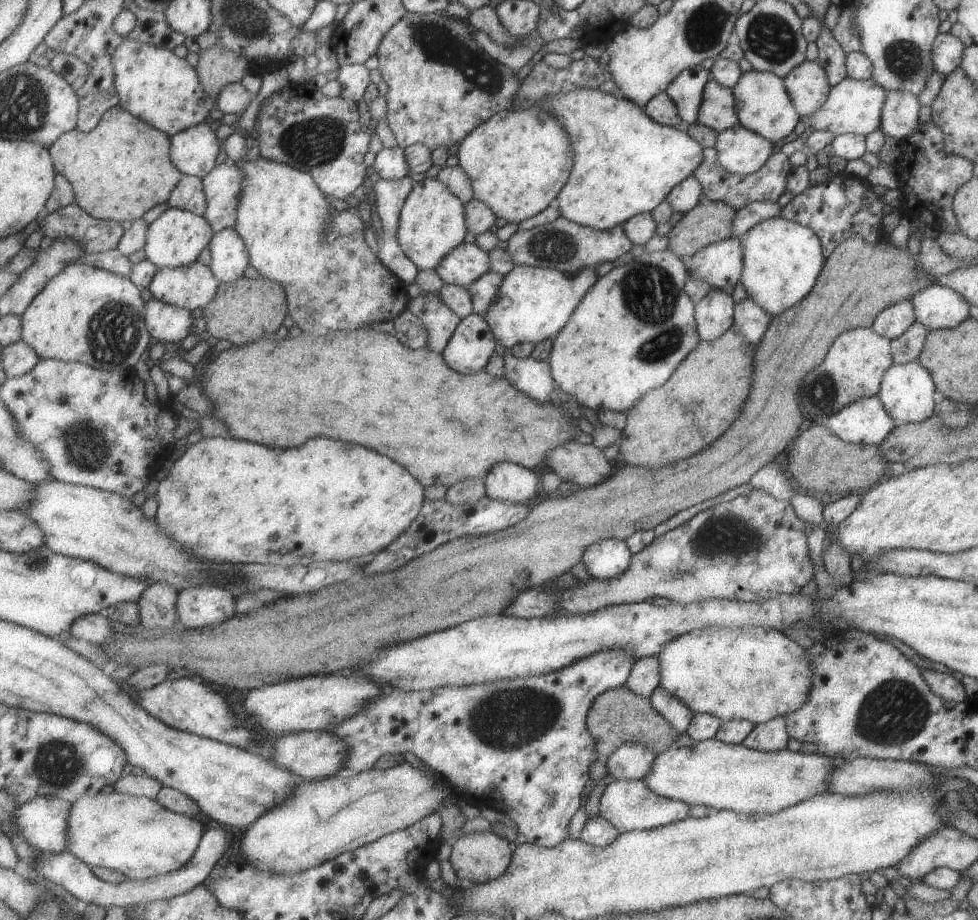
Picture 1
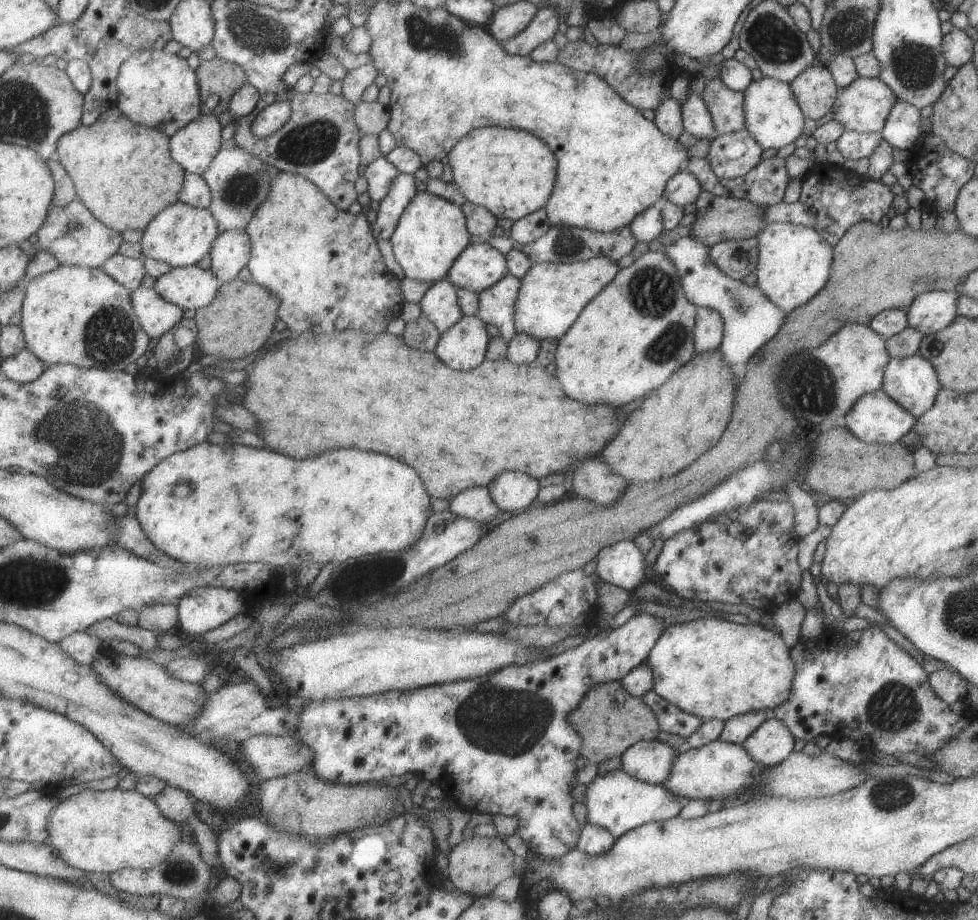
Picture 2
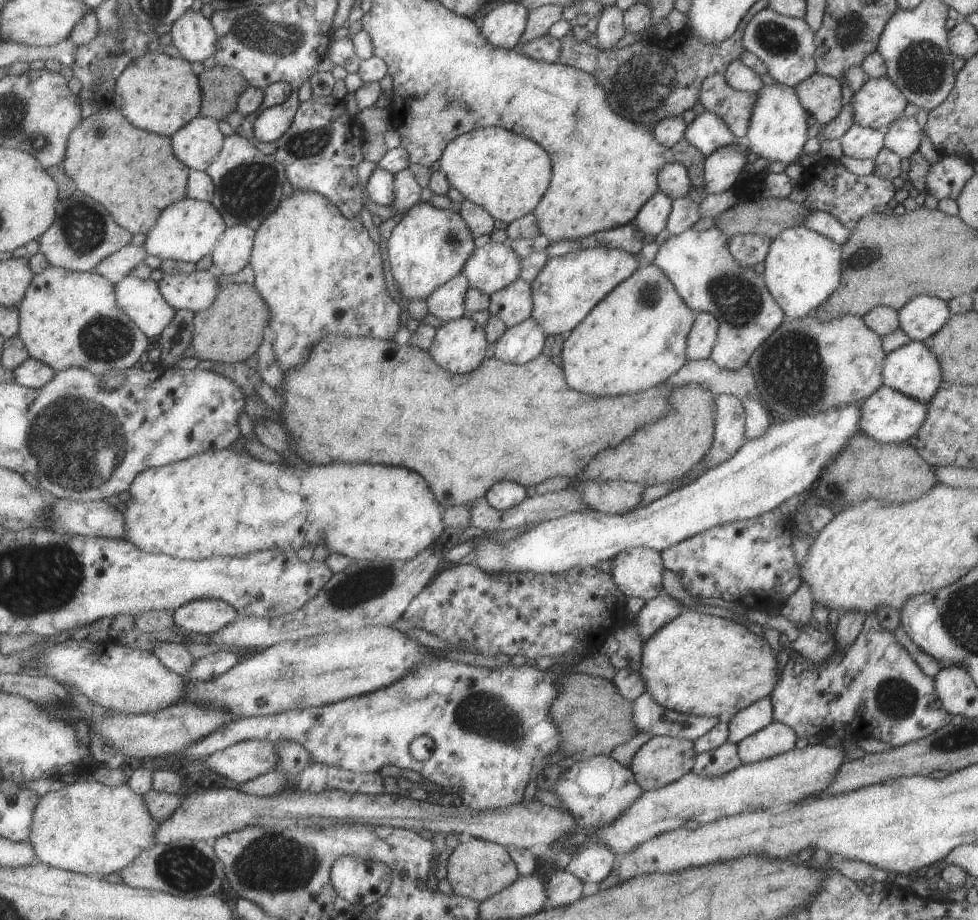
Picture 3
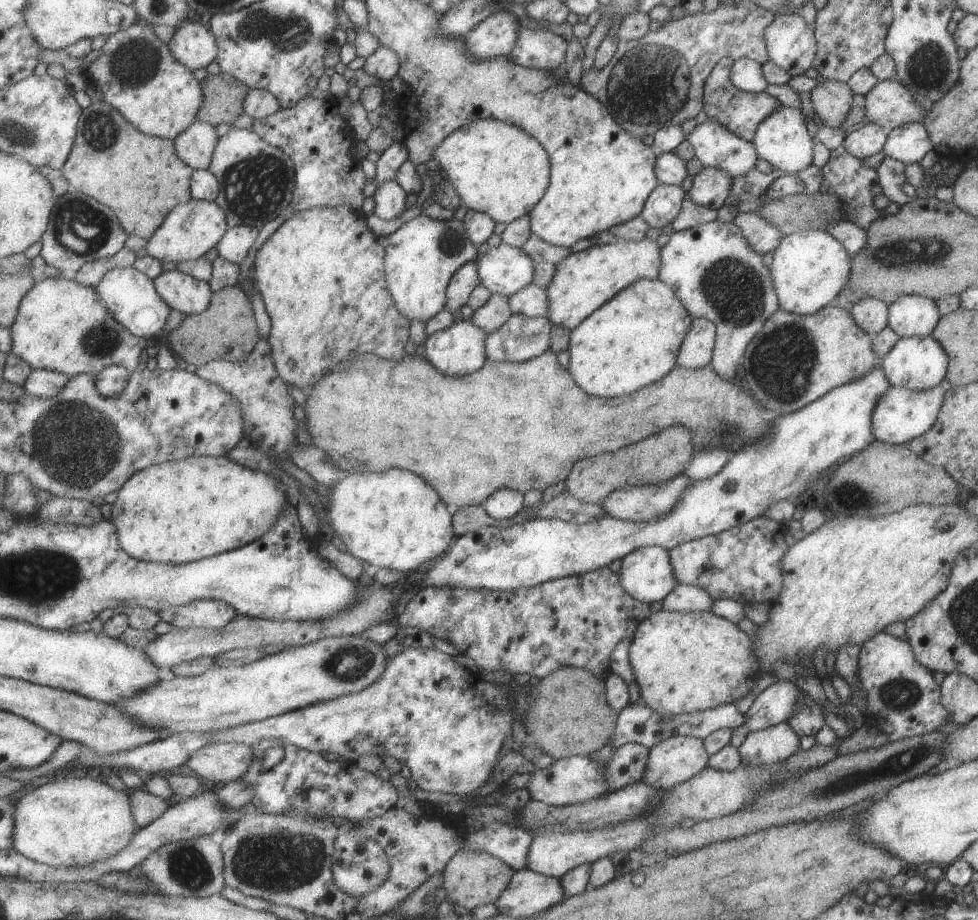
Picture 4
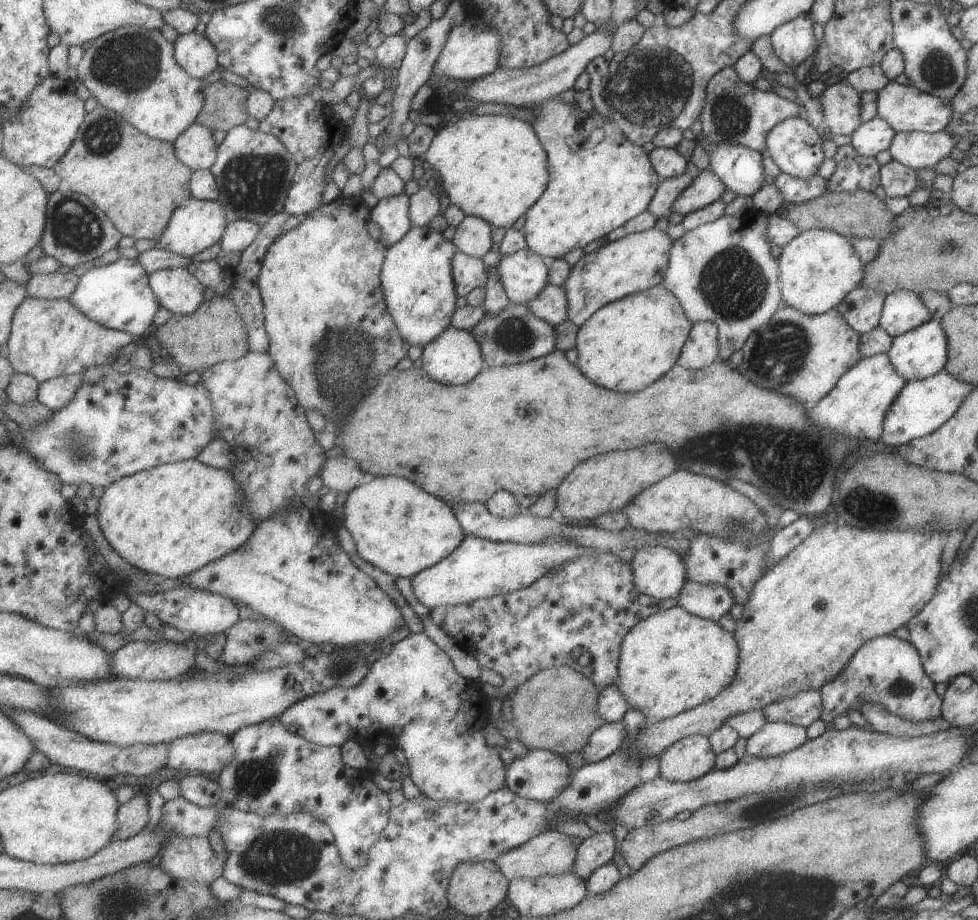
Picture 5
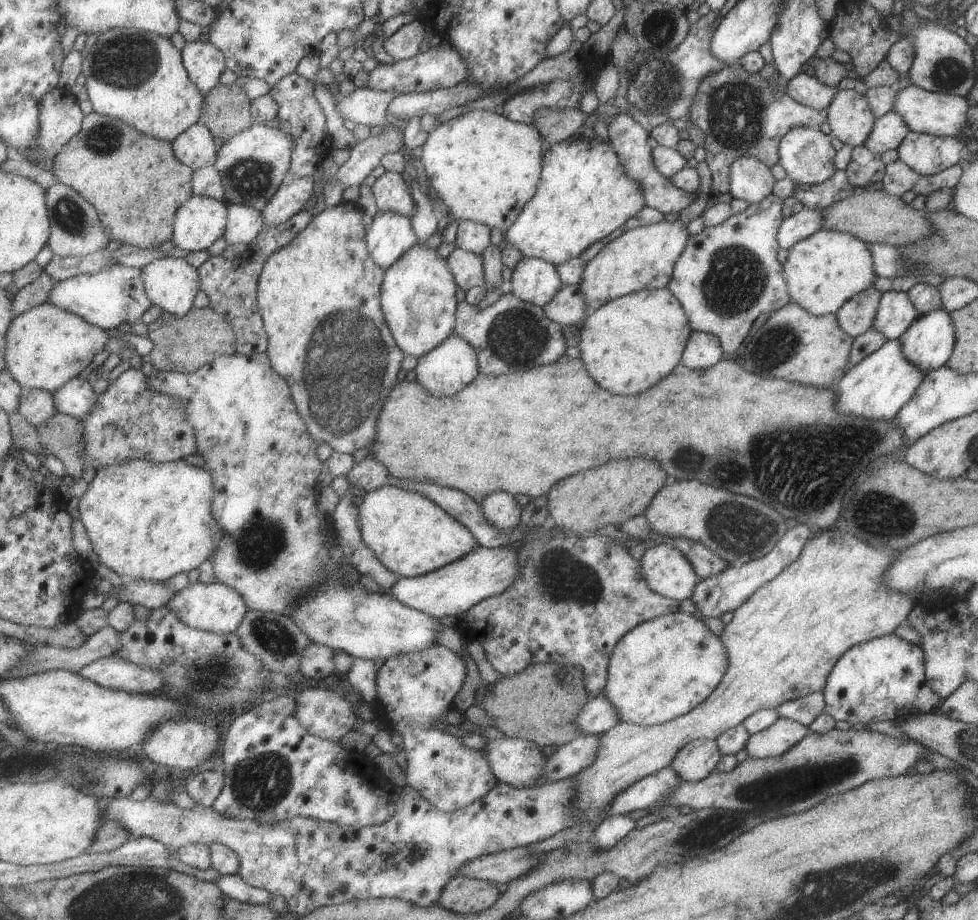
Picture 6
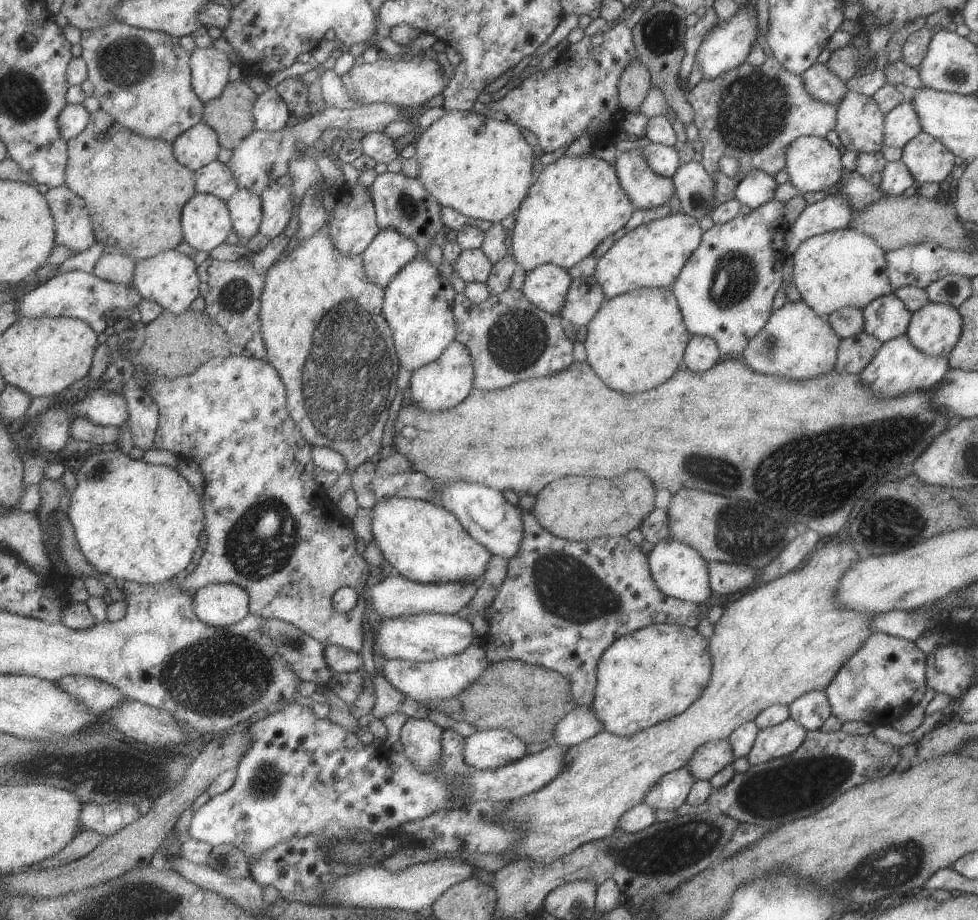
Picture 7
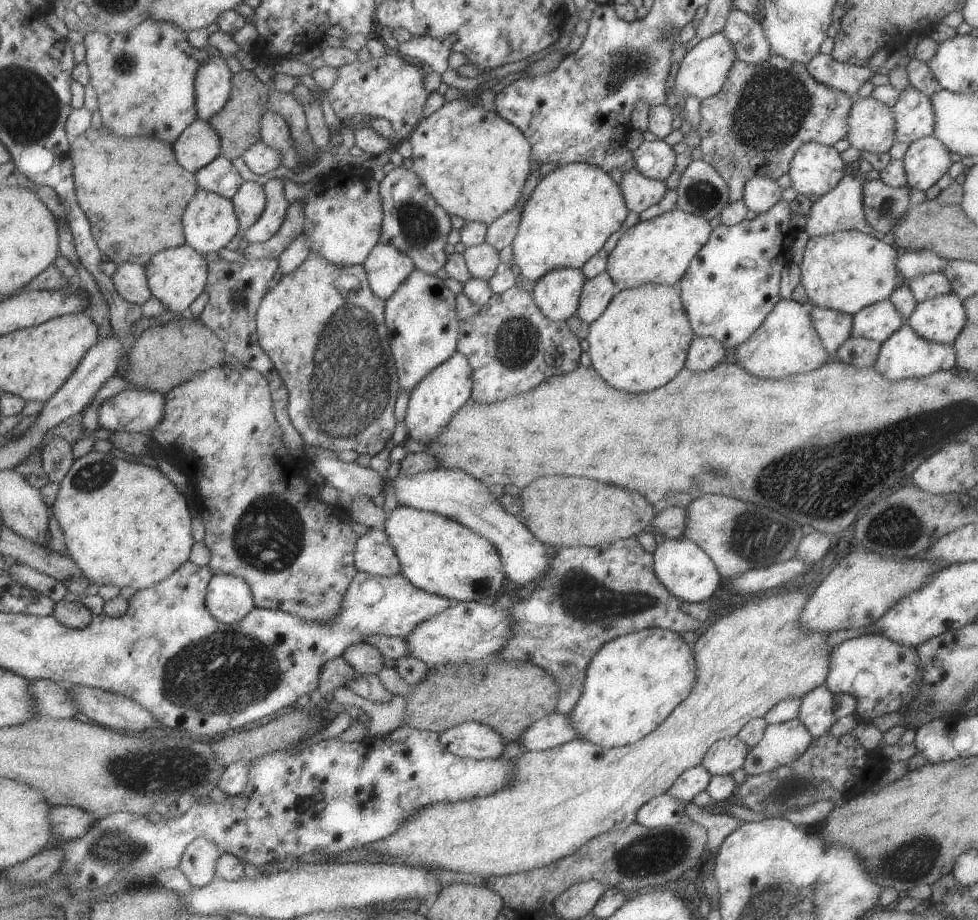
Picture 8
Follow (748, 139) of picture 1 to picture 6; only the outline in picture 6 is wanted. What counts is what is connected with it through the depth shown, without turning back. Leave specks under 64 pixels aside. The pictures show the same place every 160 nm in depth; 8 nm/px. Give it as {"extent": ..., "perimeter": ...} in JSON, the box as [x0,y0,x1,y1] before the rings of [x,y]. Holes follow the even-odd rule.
{"extent":[607,113,696,213],"perimeter":[[[615,113],[610,116],[607,122],[608,140],[616,152],[618,161],[624,168],[624,171],[640,184],[640,189],[644,198],[644,204],[647,207],[658,210],[661,213],[680,212],[687,205],[691,204],[696,198],[693,193],[687,193],[683,189],[673,186],[668,179],[661,176],[655,167],[651,158],[651,149],[647,145],[649,134],[643,130],[643,127],[633,121],[625,113]]]}

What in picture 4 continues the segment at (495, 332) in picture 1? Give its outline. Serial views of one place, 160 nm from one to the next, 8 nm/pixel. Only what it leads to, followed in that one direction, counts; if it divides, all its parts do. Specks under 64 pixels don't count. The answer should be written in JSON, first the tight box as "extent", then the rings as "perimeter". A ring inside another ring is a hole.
{"extent":[546,237,660,331],"perimeter":[[[645,237],[640,241],[617,241],[591,245],[569,253],[554,266],[553,276],[546,284],[549,322],[572,331],[584,318],[614,294],[639,279],[655,279],[660,267],[660,248]]]}

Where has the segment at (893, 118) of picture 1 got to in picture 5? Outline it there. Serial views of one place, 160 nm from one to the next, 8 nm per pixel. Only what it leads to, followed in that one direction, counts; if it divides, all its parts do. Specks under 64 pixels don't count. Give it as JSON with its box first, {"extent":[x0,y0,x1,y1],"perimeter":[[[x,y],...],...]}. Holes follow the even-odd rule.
{"extent":[889,131,956,169],"perimeter":[[[897,131],[891,139],[889,154],[892,159],[912,169],[933,169],[938,160],[945,157],[956,140],[945,131],[924,133]]]}

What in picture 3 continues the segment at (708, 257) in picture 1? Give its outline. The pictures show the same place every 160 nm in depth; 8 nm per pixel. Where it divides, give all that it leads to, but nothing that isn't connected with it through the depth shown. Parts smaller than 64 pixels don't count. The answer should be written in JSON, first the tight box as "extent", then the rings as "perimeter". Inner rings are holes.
{"extent":[726,234,770,267],"perimeter":[[[736,234],[728,237],[726,245],[733,260],[743,267],[751,267],[763,262],[768,251],[770,239],[757,235]]]}

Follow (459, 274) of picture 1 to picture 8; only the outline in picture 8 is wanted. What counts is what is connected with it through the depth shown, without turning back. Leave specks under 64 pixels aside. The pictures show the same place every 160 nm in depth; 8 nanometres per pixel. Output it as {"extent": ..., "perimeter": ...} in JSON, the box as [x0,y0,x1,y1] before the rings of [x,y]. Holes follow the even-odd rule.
{"extent":[531,268,586,321],"perimeter":[[[556,268],[546,272],[533,286],[531,294],[534,303],[548,319],[565,321],[576,311],[580,290],[586,280],[579,269]]]}

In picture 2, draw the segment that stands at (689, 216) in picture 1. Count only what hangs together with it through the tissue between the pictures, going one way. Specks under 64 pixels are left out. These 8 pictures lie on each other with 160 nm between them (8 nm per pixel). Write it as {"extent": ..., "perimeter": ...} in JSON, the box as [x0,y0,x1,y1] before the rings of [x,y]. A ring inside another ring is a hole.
{"extent":[689,190,765,247],"perimeter":[[[701,190],[695,200],[694,216],[695,222],[689,226],[689,235],[709,247],[727,240],[756,238],[765,226],[763,206],[730,197],[717,197],[705,190]]]}

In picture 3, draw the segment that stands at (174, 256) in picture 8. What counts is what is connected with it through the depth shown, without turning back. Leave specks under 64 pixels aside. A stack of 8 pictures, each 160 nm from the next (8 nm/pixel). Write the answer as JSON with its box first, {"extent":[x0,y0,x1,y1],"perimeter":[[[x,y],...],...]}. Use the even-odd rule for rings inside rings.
{"extent":[158,270,220,313],"perimeter":[[[196,270],[158,279],[165,300],[177,310],[196,313],[207,310],[219,296],[220,278],[211,271]]]}

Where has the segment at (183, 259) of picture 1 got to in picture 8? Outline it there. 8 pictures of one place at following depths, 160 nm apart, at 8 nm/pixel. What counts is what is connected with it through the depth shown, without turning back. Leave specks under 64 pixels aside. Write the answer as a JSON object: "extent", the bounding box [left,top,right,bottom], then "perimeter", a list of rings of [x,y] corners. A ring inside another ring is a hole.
{"extent":[184,189,241,255],"perimeter":[[[200,189],[197,196],[189,203],[184,214],[184,229],[186,232],[187,244],[196,248],[203,255],[207,252],[216,253],[241,232],[241,223],[236,213],[236,206],[232,199],[221,196],[217,193]]]}

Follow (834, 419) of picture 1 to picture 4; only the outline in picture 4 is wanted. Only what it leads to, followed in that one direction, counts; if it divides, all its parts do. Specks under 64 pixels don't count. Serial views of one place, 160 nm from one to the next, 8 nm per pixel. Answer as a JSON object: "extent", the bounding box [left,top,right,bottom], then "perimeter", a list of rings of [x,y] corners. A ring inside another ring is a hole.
{"extent":[871,381,947,445],"perimeter":[[[945,381],[922,391],[889,386],[883,396],[877,399],[871,413],[871,432],[874,438],[890,445],[906,445],[912,438],[923,434],[935,422],[947,387]]]}

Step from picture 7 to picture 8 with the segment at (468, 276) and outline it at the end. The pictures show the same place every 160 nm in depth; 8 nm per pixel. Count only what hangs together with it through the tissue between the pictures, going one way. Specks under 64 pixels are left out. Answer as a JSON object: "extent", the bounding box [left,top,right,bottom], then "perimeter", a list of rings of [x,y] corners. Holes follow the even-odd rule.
{"extent":[462,242,500,280],"perimeter":[[[485,242],[465,247],[462,255],[470,276],[476,279],[489,280],[500,263],[498,252]]]}

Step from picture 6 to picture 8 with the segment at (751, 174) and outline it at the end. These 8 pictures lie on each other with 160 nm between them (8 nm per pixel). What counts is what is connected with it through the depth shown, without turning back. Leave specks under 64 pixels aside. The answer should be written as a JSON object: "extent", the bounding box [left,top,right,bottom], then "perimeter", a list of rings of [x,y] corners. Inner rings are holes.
{"extent":[741,177,782,214],"perimeter":[[[751,177],[742,188],[741,200],[755,214],[762,213],[781,199],[781,191],[782,189],[774,180],[765,177]]]}

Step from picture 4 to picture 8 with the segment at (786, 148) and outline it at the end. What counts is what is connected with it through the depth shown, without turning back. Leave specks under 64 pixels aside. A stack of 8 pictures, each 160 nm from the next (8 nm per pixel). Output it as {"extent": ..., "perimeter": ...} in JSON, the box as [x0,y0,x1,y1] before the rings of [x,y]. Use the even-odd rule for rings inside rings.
{"extent":[789,144,851,197],"perimeter":[[[801,144],[793,153],[789,165],[790,186],[806,197],[809,194],[823,196],[851,169],[841,161],[839,154],[831,145]]]}

